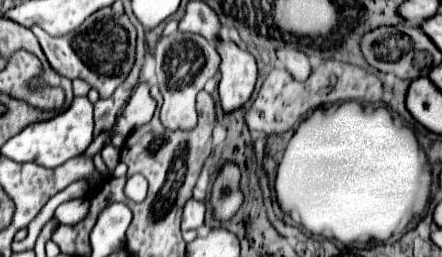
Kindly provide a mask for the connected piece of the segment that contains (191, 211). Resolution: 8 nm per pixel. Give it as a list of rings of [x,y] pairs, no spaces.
[[[190,199],[190,201],[184,205],[182,231],[198,229],[200,225],[204,225],[204,213],[206,213],[204,203],[202,203],[202,201],[196,201],[196,199]]]

